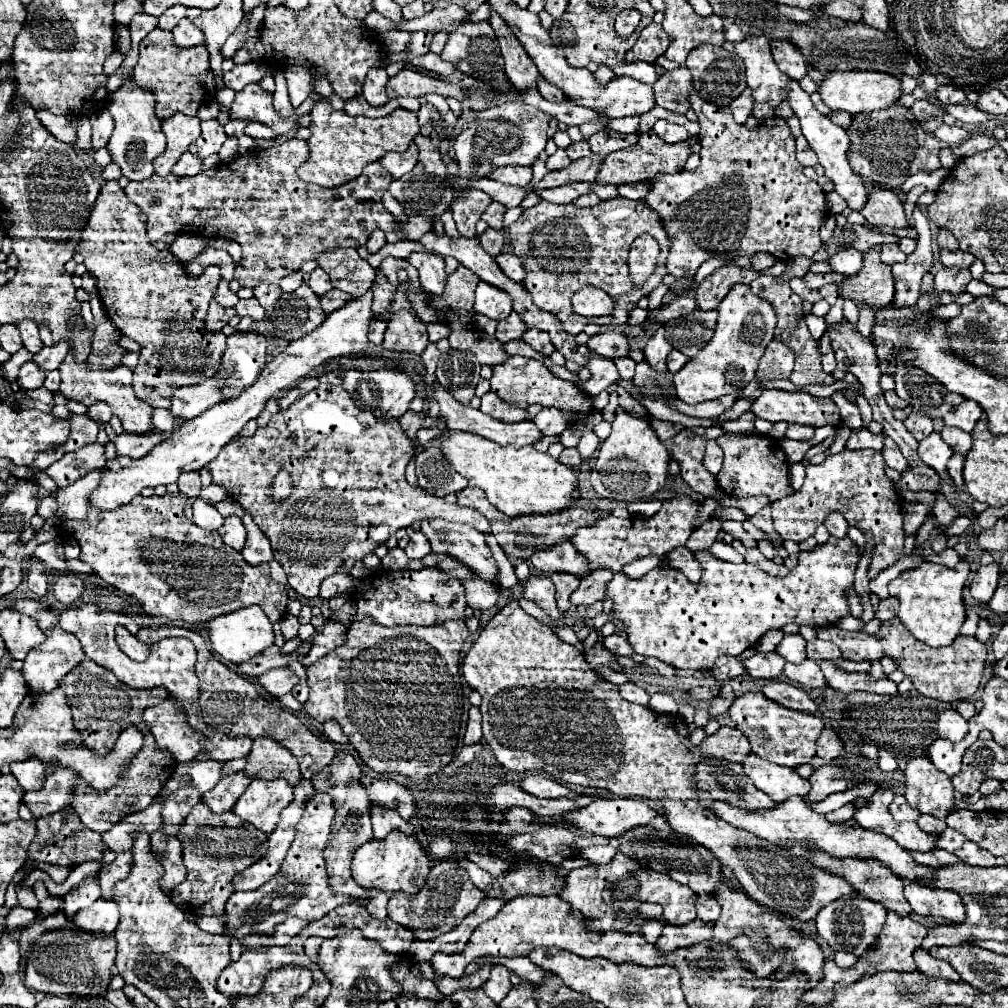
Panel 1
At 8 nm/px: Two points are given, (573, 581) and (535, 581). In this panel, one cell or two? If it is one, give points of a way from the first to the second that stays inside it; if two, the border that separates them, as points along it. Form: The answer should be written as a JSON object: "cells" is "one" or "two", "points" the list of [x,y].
{"cells":"two","points":[[549,576],[552,582]]}

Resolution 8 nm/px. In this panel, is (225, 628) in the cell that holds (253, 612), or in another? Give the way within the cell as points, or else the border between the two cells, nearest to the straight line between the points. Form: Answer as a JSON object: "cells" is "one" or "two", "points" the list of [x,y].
{"cells":"one","points":[[224,631]]}

